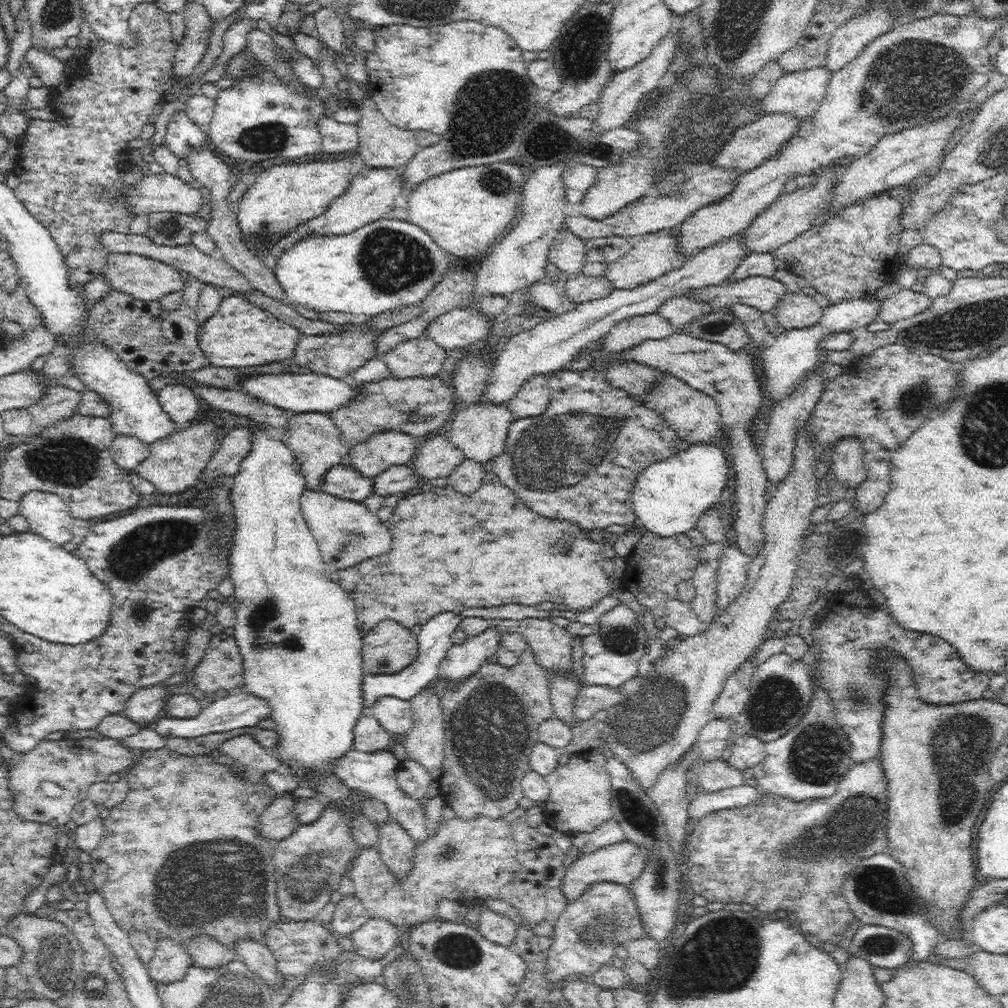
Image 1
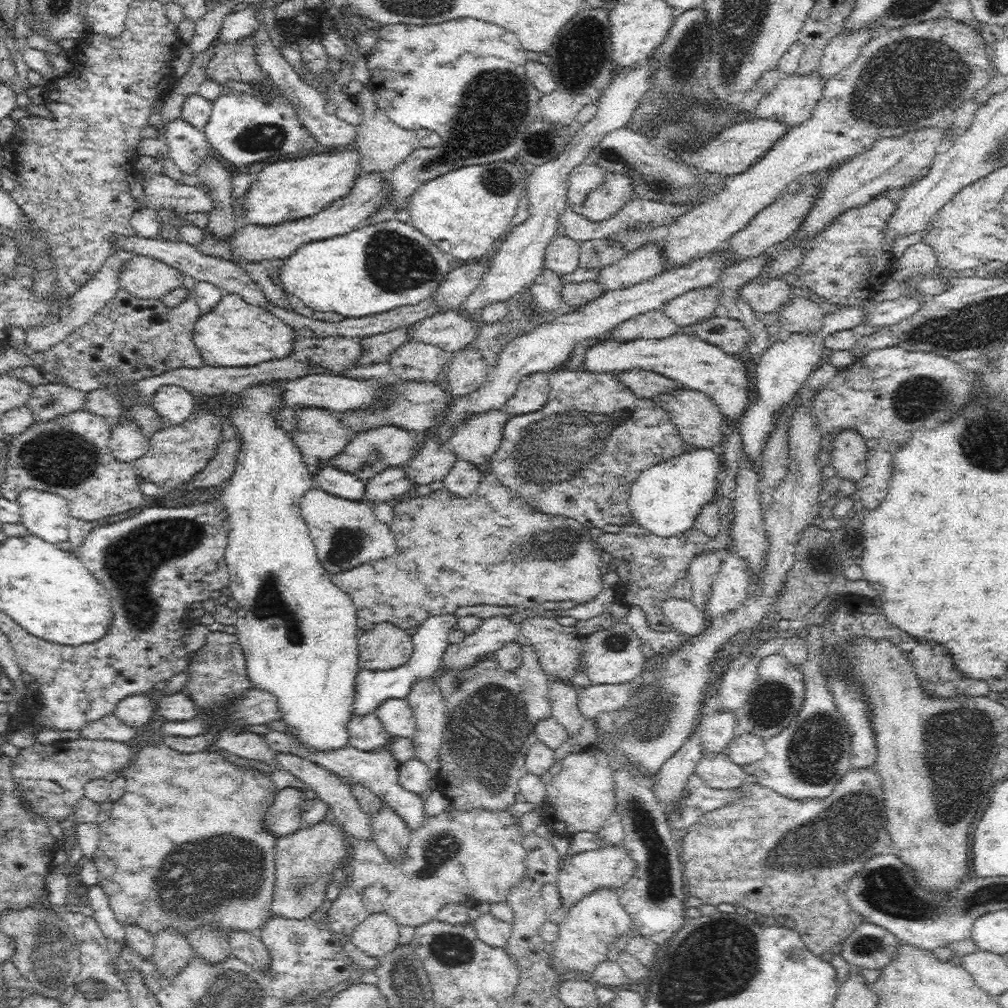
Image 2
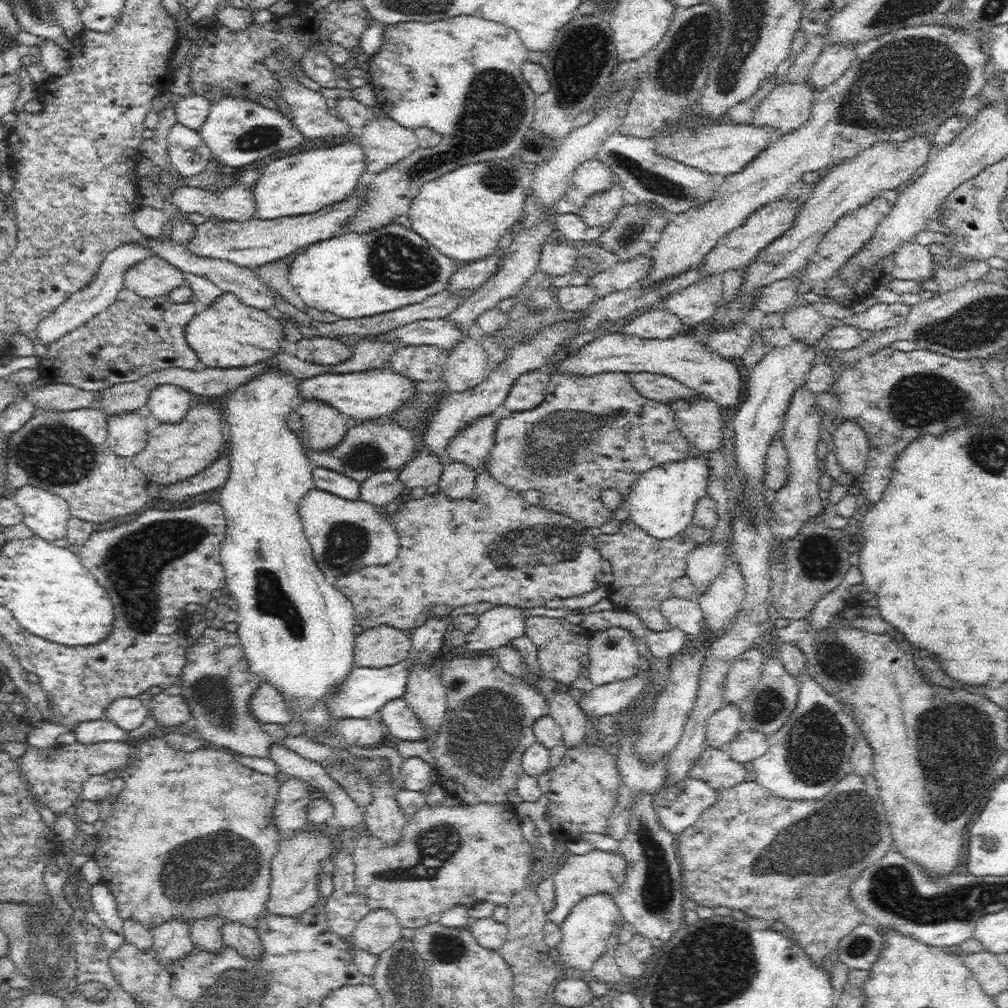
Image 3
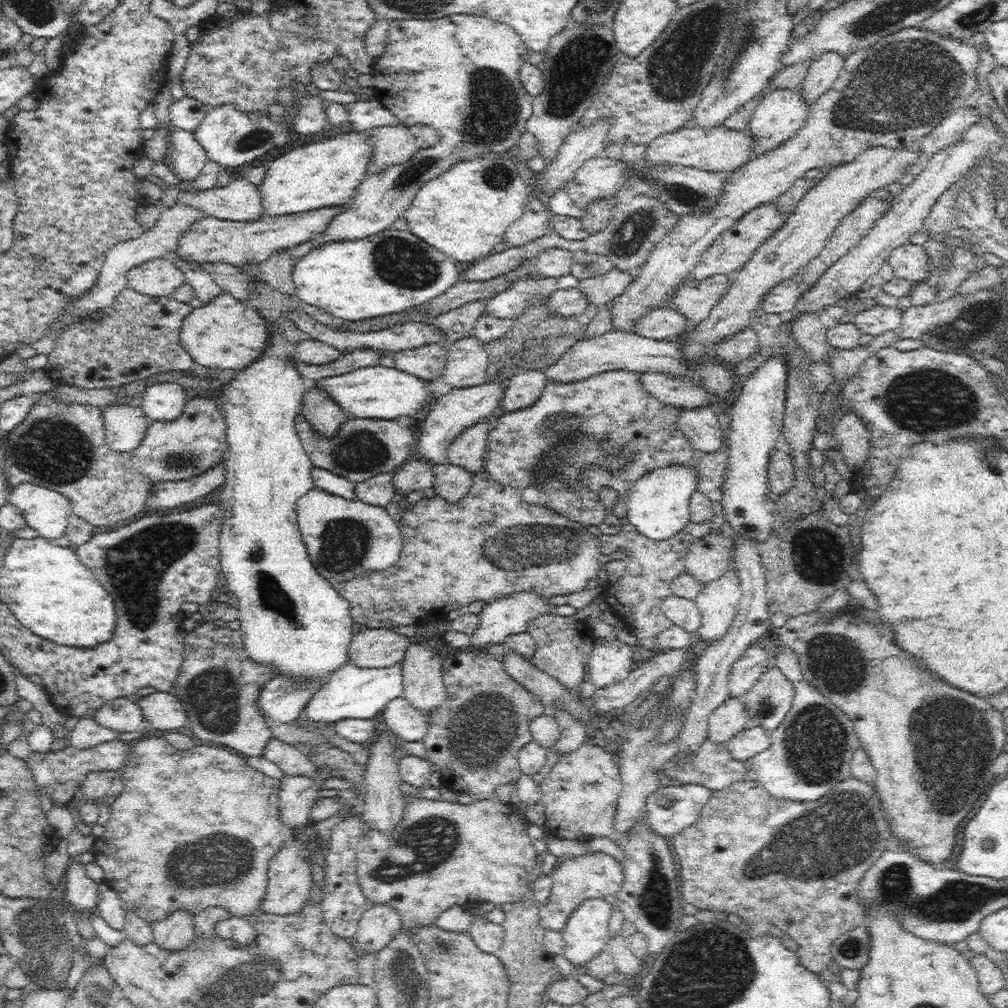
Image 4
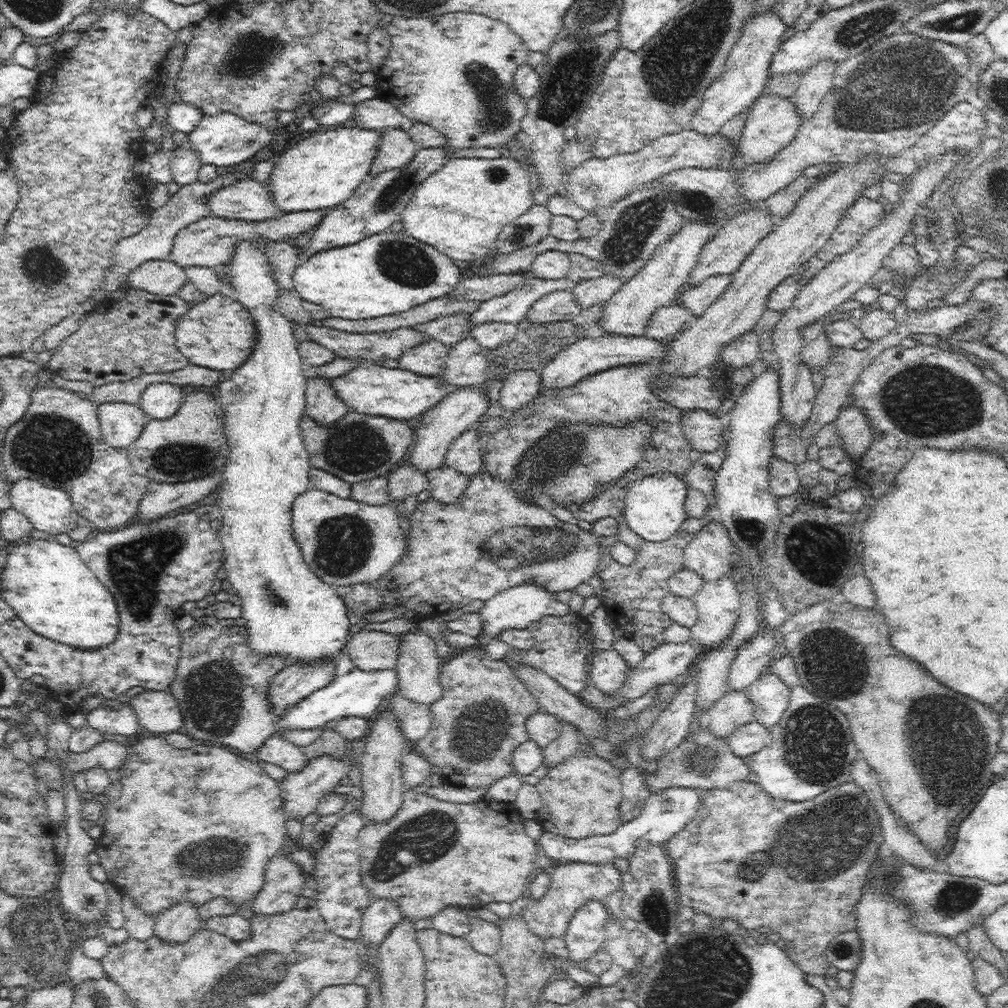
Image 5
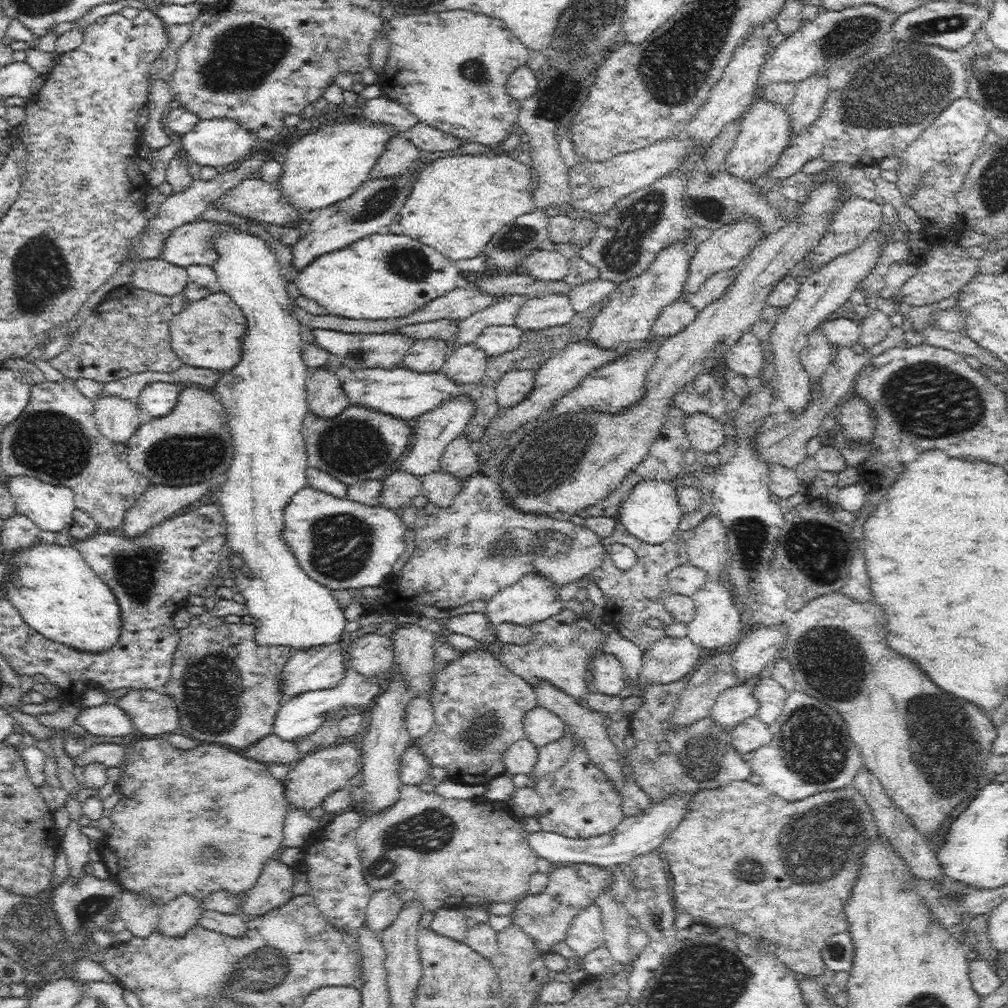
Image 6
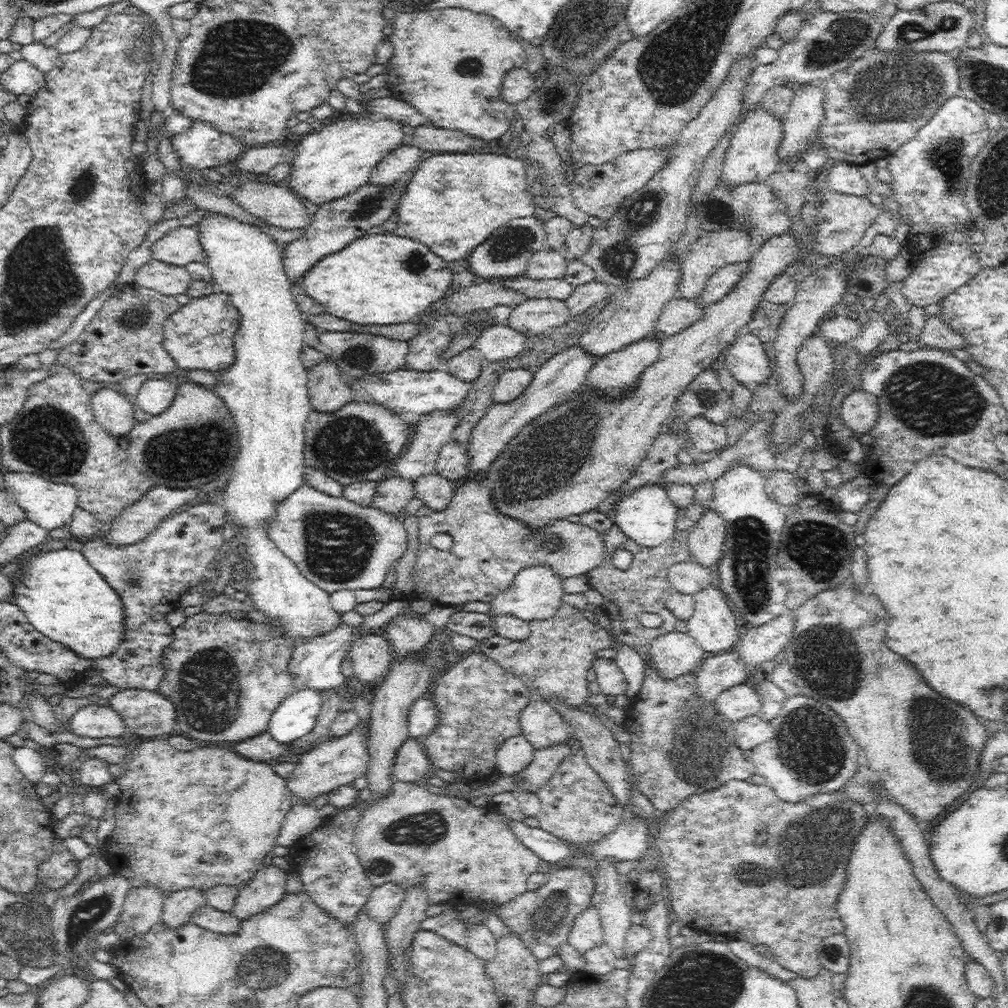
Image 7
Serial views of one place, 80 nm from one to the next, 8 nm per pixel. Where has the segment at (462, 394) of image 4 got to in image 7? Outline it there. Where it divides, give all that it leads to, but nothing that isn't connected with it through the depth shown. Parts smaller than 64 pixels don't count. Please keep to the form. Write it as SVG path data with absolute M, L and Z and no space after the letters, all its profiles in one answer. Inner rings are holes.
M455 408L450 411L433 410L421 415L408 452L394 461L389 474L415 481L434 473L440 448L452 440L452 432L458 422L460 419Z

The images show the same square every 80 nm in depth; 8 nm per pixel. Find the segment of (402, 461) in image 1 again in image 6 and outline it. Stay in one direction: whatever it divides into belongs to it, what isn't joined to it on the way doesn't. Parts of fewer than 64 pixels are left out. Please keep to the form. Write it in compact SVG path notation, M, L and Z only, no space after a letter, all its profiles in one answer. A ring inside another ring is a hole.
M354 404L330 419L309 412L302 430L309 466L330 474L348 486L363 480L382 480L408 448L413 433L413 424L405 419Z

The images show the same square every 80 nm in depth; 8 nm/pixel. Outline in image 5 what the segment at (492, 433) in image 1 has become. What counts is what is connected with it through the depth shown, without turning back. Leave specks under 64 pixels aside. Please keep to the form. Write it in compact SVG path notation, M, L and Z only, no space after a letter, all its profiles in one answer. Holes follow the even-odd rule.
M476 428L465 430L446 450L443 465L466 475L474 475L484 469L483 438Z

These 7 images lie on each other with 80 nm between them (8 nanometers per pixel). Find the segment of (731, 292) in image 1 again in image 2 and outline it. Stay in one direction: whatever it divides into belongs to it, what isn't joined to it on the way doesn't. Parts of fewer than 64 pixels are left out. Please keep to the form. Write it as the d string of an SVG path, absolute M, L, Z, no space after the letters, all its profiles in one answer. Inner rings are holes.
M756 276L745 282L739 293L754 311L763 315L779 311L783 304L793 297L794 294L790 292L793 286L793 284L788 285L785 279L767 279Z

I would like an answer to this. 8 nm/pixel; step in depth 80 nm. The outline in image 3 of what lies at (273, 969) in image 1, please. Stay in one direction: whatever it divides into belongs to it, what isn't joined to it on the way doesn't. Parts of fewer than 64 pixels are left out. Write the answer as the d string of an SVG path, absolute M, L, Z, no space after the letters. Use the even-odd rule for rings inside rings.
M226 921L220 932L225 944L235 948L242 956L256 959L261 955L262 944L254 926Z

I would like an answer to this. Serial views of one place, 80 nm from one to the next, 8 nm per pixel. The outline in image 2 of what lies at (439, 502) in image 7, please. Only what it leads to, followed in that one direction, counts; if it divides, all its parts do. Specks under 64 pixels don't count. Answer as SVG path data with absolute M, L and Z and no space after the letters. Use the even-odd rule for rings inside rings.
M458 458L443 480L444 487L458 496L468 496L476 490L484 471L481 466Z

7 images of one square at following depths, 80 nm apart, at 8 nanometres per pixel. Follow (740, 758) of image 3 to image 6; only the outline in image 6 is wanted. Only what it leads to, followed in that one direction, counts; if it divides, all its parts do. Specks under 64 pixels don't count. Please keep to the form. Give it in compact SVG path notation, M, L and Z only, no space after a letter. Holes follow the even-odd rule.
M757 716L733 726L730 731L732 746L740 754L752 752L752 750L768 744L773 739L769 725L762 723Z

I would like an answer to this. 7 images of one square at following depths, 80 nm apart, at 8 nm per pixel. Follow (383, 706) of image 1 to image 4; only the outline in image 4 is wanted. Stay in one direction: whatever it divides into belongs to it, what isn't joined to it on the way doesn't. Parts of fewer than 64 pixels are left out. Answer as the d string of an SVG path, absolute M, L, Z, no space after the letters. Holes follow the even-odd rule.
M404 697L390 700L383 708L387 728L398 740L406 742L423 741L425 734L432 726L432 719L423 710L414 708Z

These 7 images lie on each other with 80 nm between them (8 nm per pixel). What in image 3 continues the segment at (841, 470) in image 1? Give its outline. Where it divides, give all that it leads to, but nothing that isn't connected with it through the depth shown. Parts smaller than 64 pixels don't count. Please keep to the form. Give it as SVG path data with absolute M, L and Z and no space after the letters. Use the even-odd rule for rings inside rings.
M844 420L836 424L831 437L838 466L855 477L864 474L869 455L869 440L857 422Z

